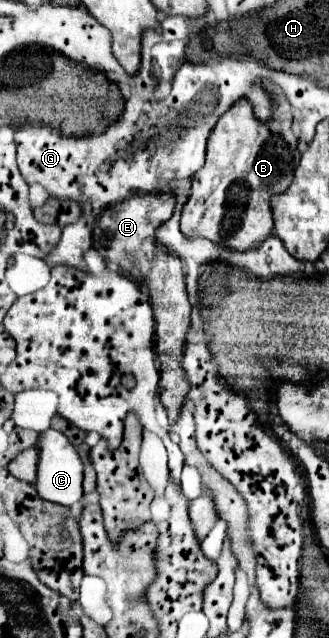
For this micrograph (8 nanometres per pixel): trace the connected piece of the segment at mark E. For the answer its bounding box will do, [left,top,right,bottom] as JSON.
[94,194,190,420]

